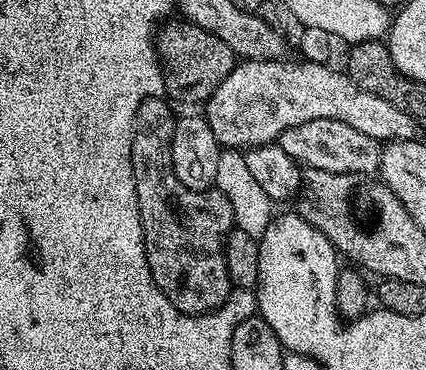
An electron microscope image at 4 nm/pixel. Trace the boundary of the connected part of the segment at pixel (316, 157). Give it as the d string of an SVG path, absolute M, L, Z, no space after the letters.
M318 118L314 122L302 122L302 126L290 126L278 141L282 150L290 154L297 165L305 169L326 170L334 174L358 174L372 176L379 173L381 141L366 138L354 126L346 126L346 122L334 122L330 118Z

